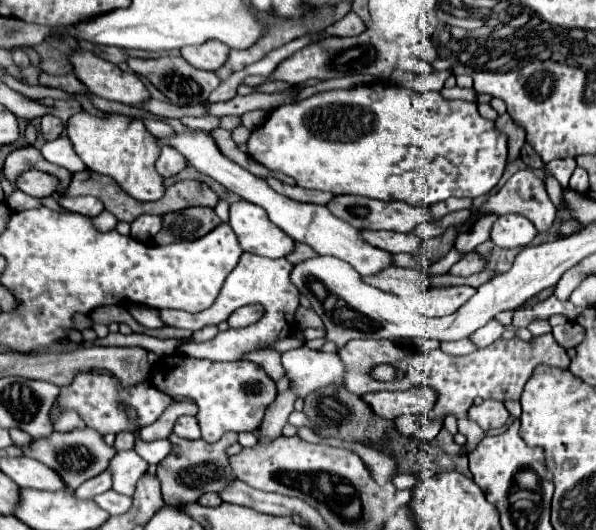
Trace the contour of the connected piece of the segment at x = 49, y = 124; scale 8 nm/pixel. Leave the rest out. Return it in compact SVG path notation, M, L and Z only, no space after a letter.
M45 116L43 120L41 120L41 130L39 130L39 134L45 138L45 140L55 140L55 138L59 138L61 136L61 132L63 132L63 122L59 120L59 118L55 118L55 116Z

